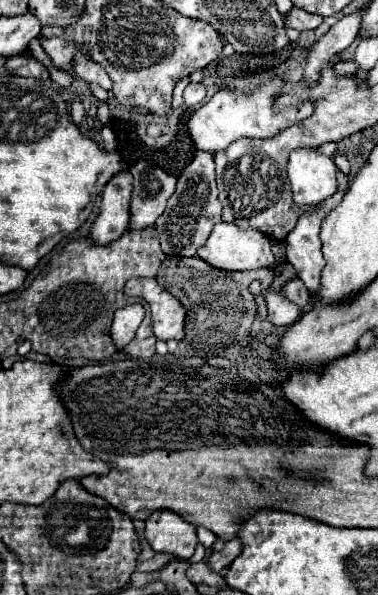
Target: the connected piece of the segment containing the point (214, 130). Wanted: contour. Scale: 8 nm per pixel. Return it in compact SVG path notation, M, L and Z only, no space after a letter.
M273 80L247 94L219 90L209 102L205 102L199 110L195 110L187 122L193 146L197 150L215 154L215 152L227 150L229 144L233 144L239 138L269 138L269 136L275 136L281 128L287 128L289 124L295 124L297 120L303 120L305 116L309 116L309 112L313 110L311 104L301 104L299 108L287 108L281 112L273 110L273 102L279 88L281 88L281 82Z

